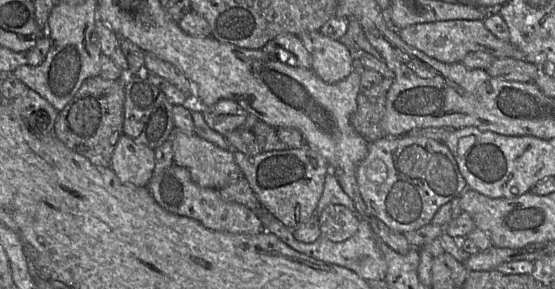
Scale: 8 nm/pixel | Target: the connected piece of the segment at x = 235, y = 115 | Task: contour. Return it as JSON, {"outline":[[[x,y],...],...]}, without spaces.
{"outline":[[[220,100],[211,106],[204,106],[202,115],[212,130],[225,136],[242,128],[249,114],[231,100]]]}

